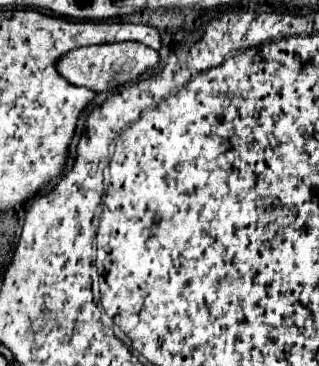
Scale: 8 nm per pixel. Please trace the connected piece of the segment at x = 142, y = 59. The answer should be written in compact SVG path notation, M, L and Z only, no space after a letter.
M125 41L109 45L89 45L69 51L65 53L65 57L59 59L57 69L73 85L81 85L93 91L115 91L117 87L139 79L145 71L155 69L157 65L159 65L159 53L155 49L149 49L137 41Z

